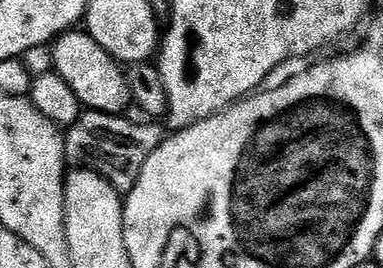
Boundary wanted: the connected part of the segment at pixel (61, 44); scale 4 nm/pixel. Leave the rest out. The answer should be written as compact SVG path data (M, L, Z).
M73 29L55 40L51 48L52 59L56 62L55 74L61 75L74 89L81 104L89 111L101 111L107 115L124 115L127 107L132 103L132 88L125 68L112 58L94 37L88 35L87 30Z

